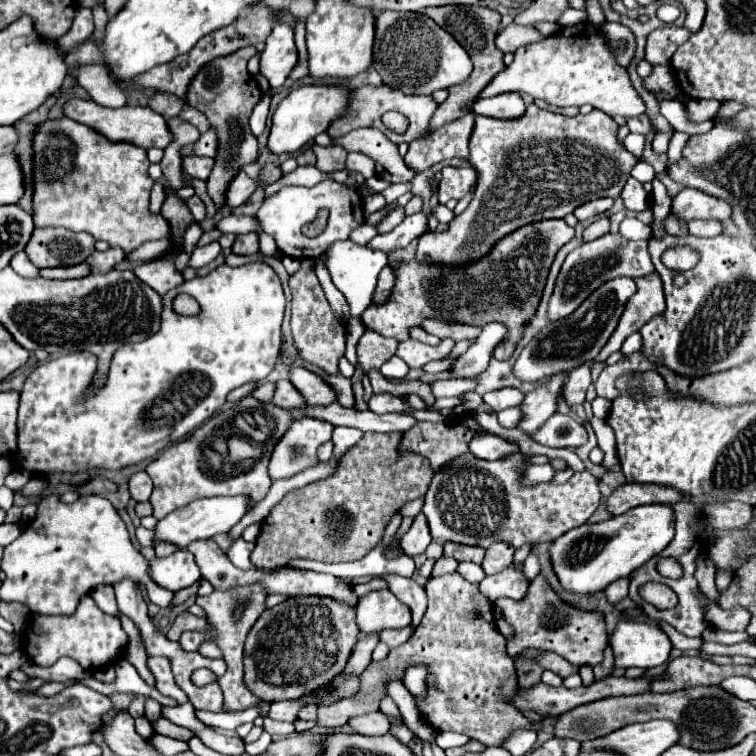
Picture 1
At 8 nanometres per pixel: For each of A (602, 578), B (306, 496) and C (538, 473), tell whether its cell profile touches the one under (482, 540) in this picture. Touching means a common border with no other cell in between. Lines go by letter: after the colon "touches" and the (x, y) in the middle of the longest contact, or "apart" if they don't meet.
A: touches (568, 530)
B: touches (429, 484)
C: touches (533, 483)

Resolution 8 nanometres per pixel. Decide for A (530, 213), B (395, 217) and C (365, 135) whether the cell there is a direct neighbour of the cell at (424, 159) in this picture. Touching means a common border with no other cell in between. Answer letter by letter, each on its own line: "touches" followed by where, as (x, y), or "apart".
A: touches (470, 136)
B: apart
C: touches (407, 166)

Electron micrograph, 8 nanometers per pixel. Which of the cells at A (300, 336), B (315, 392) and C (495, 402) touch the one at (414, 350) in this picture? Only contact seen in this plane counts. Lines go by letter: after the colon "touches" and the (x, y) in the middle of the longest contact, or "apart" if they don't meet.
A: apart
B: apart
C: apart

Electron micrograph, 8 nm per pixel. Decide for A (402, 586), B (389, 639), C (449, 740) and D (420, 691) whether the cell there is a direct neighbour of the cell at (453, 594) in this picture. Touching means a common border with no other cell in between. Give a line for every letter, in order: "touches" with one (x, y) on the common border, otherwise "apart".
A: touches (425, 609)
B: touches (404, 642)
C: touches (454, 732)
D: touches (416, 664)

